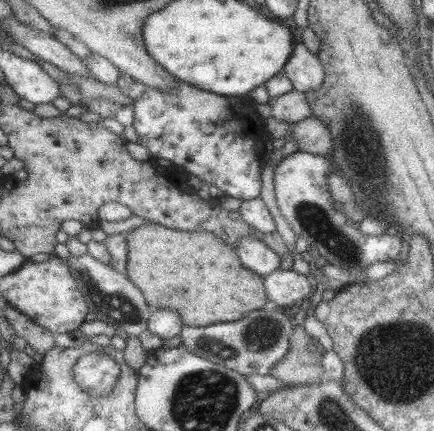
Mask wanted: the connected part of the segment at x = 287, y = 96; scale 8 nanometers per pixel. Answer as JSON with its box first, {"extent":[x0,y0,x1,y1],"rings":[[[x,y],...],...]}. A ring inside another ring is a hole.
{"extent":[271,91,312,124],"rings":[[[290,91],[271,101],[271,117],[277,122],[294,124],[312,116],[304,93]]]}

